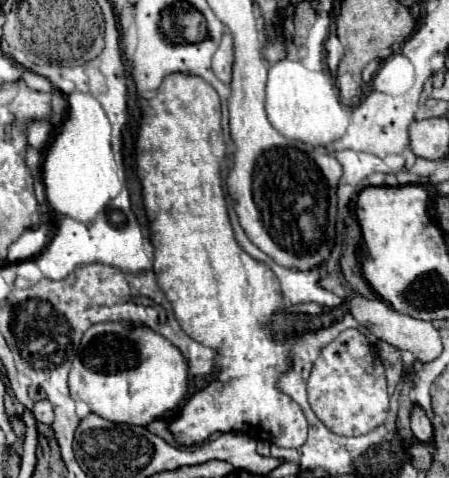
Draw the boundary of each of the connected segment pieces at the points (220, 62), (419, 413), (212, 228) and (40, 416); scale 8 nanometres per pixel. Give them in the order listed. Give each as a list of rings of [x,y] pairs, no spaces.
[[[225,31],[221,45],[217,49],[217,53],[213,55],[213,73],[225,83],[229,85],[231,81],[231,67],[233,67],[233,39],[231,33]]]
[[[413,407],[413,413],[411,413],[411,429],[413,429],[413,435],[417,441],[421,443],[431,443],[431,421],[427,419],[425,411],[421,407]]]
[[[185,75],[185,79],[185,85],[179,77],[163,79],[163,85],[157,91],[157,101],[161,103],[157,103],[155,119],[141,119],[137,137],[137,175],[143,185],[143,203],[153,229],[153,271],[159,279],[159,287],[171,301],[183,331],[201,345],[217,349],[219,357],[213,381],[183,405],[179,417],[169,425],[169,431],[183,447],[201,445],[215,431],[241,431],[257,441],[267,441],[279,447],[301,447],[307,441],[305,415],[291,397],[275,387],[275,381],[287,369],[287,351],[293,339],[277,341],[265,329],[269,317],[283,305],[279,281],[267,265],[251,259],[233,237],[221,189],[225,141],[221,135],[219,95],[201,77]]]
[[[47,399],[37,401],[35,407],[33,407],[33,415],[35,415],[35,419],[37,419],[39,423],[51,425],[51,421],[53,421],[53,405],[51,405]]]

